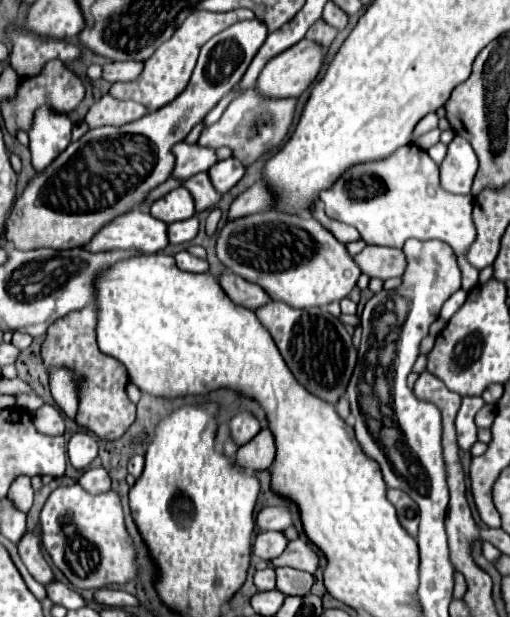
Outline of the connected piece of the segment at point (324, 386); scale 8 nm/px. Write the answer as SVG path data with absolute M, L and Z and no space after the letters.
M269 302L255 310L259 322L273 336L283 360L287 362L293 376L315 396L335 404L349 384L355 368L357 350L353 348L351 334L345 330L339 318L331 316L327 308L297 310L283 302Z

